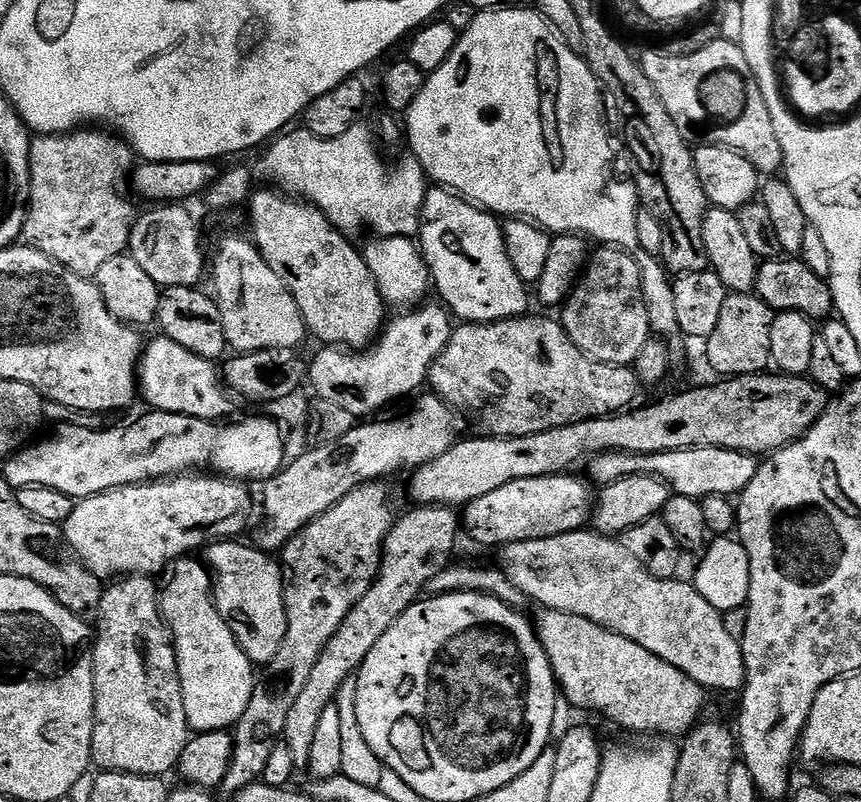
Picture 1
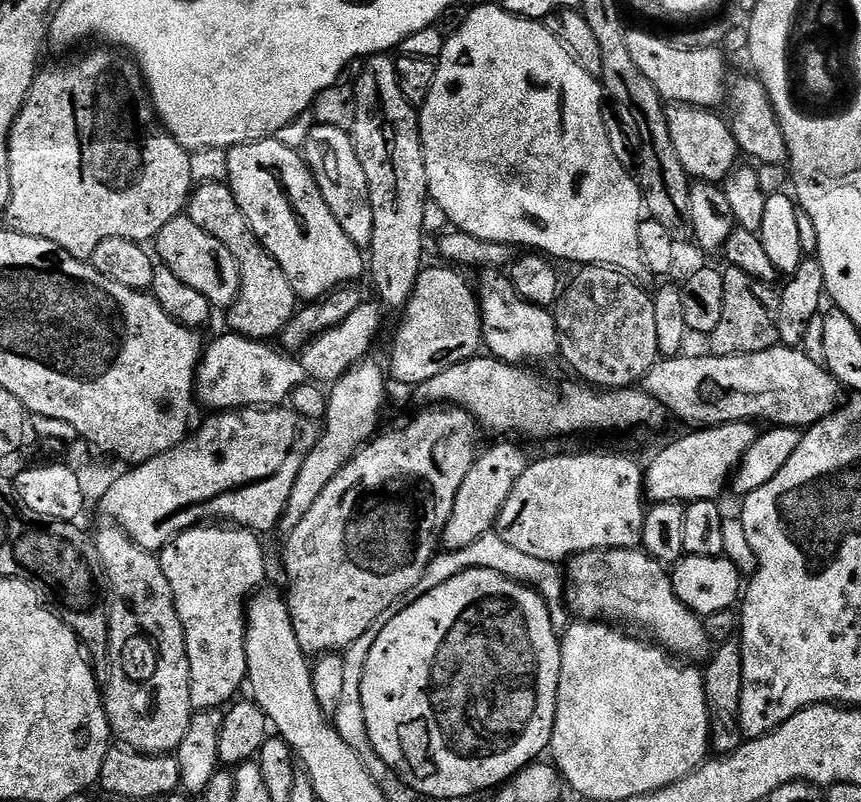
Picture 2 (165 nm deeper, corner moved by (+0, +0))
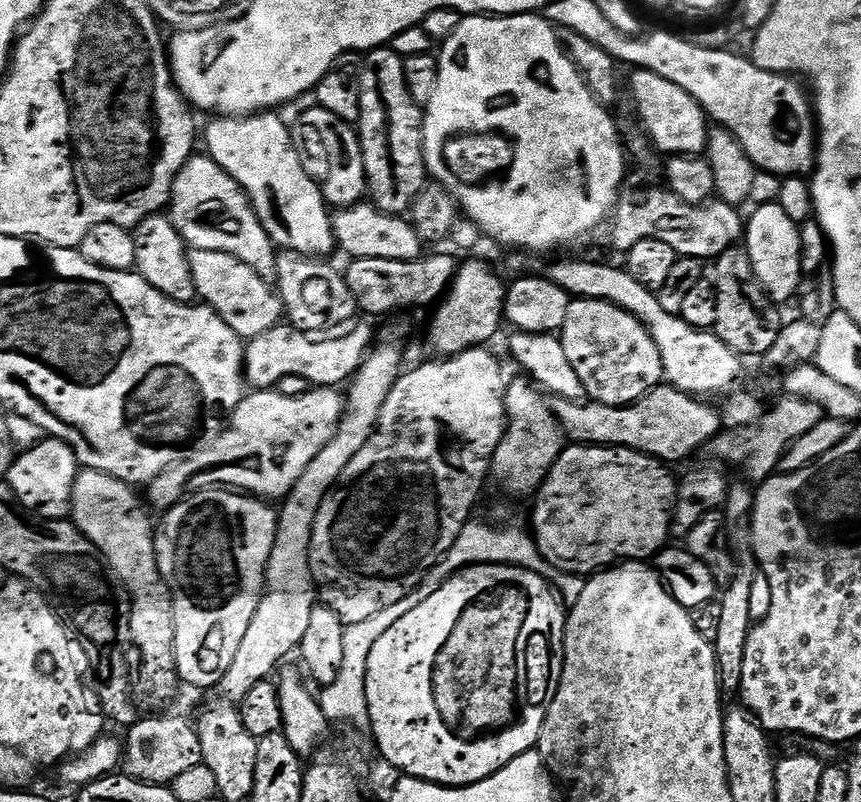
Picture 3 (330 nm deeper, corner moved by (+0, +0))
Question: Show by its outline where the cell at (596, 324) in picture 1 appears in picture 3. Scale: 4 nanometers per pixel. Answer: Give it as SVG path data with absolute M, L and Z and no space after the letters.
M590 298L569 299L566 322L562 322L558 335L562 350L566 350L566 358L570 358L570 366L574 366L574 372L578 374L585 393L597 404L619 408L633 404L641 400L646 393L661 387L665 379L662 354L649 334L648 327L622 306L614 306L614 302Z

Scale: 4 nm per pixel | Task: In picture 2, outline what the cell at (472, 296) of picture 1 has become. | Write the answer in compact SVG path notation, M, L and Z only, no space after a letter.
M488 270L478 280L480 317L484 338L483 347L497 360L517 366L536 366L539 360L548 360L559 353L558 330L555 315L549 309L526 302L514 290L511 279L504 280L499 271Z

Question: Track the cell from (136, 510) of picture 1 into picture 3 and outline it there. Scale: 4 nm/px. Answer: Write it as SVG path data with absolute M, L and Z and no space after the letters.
M314 386L306 394L287 396L275 390L252 390L232 412L224 433L210 446L175 464L147 489L153 509L167 510L196 492L227 486L257 498L283 498L302 478L306 466L334 438L346 411L346 396L339 387Z

